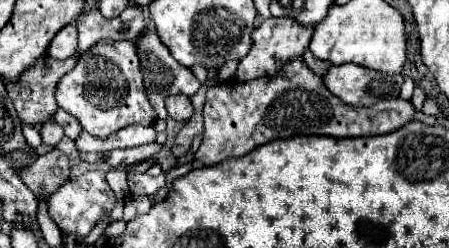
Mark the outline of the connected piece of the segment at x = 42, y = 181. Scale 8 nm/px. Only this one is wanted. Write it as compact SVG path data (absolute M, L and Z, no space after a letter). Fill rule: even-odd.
M54 148L52 152L38 156L38 160L20 172L20 180L34 192L38 200L48 200L70 178L68 156Z

